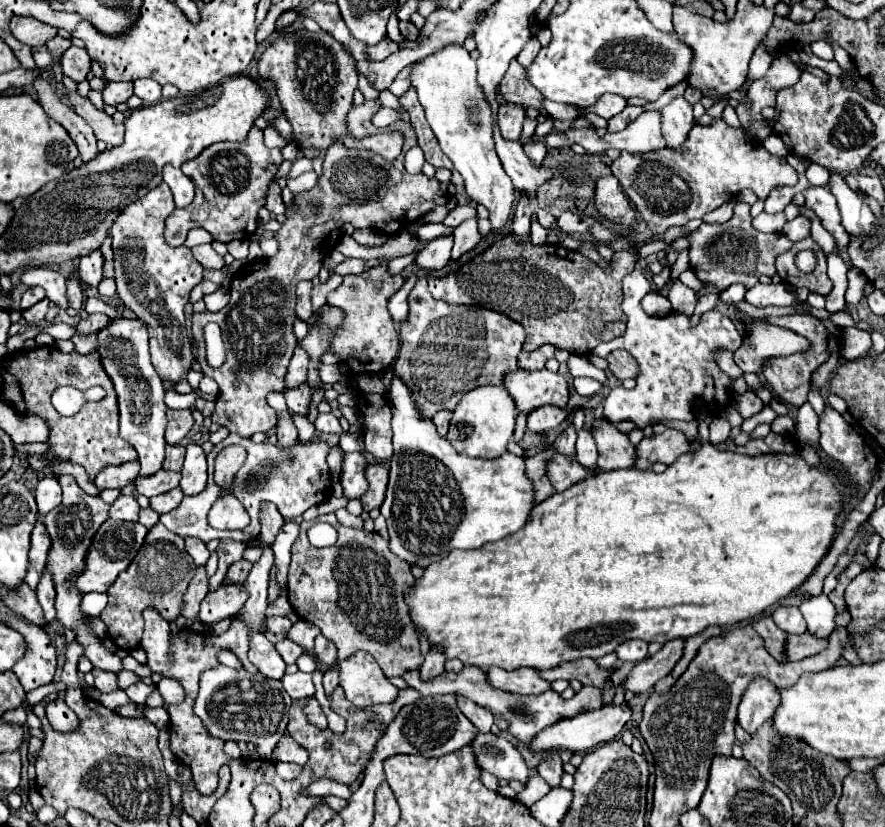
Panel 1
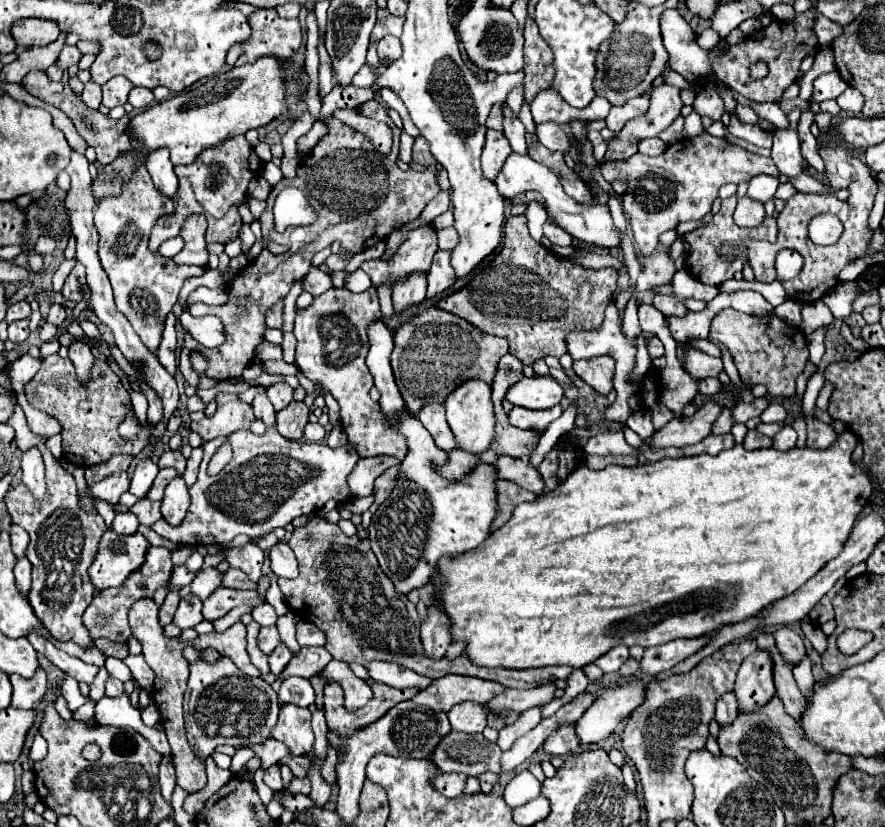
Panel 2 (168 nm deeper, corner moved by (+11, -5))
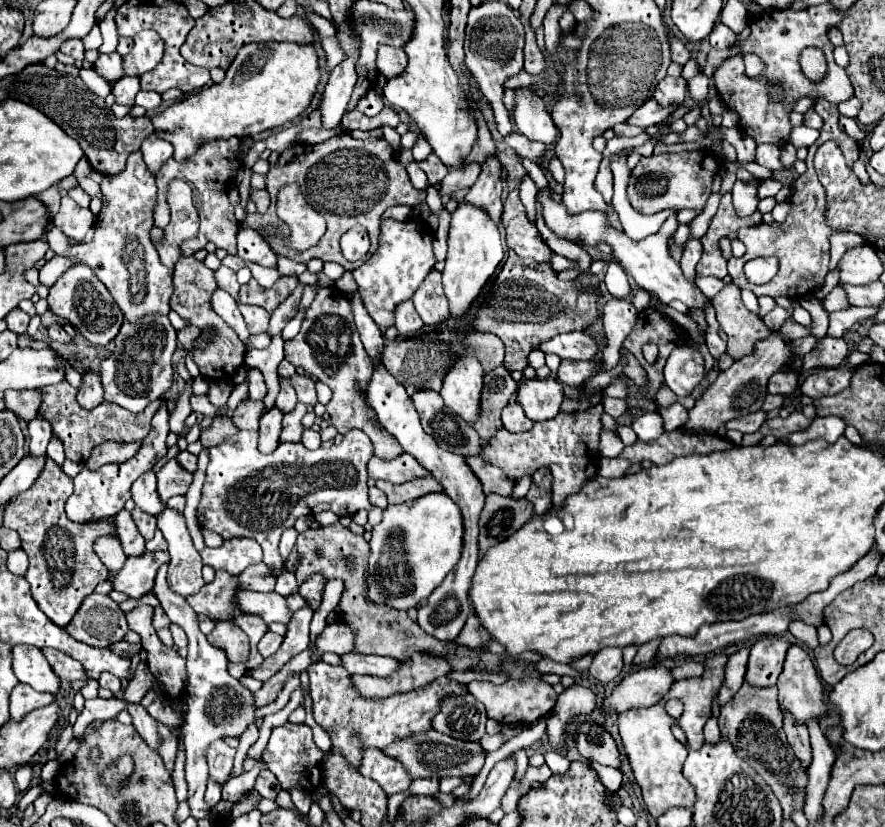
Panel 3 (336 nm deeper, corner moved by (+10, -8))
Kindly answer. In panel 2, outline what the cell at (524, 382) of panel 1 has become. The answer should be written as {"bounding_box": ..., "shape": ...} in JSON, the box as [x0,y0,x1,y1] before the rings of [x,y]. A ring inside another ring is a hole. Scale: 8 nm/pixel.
{"bounding_box":[507,376,563,410],"shape":[[[533,376],[521,378],[515,386],[509,388],[507,400],[515,406],[529,410],[547,410],[559,404],[563,398],[561,384],[551,376]]]}

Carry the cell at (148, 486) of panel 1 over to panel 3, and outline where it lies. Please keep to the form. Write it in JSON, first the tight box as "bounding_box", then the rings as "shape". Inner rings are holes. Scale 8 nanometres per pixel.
{"bounding_box":[158,459,192,503],"shape":[[[170,459],[158,473],[158,495],[166,503],[174,495],[184,495],[192,483],[192,473],[182,469],[176,459]]]}

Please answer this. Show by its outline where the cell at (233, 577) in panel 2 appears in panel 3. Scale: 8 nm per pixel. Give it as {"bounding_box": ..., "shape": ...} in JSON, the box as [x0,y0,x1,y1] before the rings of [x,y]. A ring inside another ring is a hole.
{"bounding_box":[238,563,278,591],"shape":[[[258,563],[258,565],[250,565],[248,569],[244,569],[244,571],[238,575],[238,581],[240,581],[240,587],[242,587],[242,589],[274,591],[276,575],[278,575],[278,573],[272,573],[264,563]]]}

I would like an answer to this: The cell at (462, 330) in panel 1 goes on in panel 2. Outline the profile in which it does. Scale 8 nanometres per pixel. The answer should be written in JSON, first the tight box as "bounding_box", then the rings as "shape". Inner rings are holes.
{"bounding_box":[391,308,509,414],"shape":[[[429,308],[395,330],[391,366],[405,404],[417,414],[425,404],[443,404],[455,386],[467,378],[481,378],[491,384],[493,374],[497,372],[497,362],[507,354],[507,350],[509,346],[505,338],[489,336],[455,314]]]}

